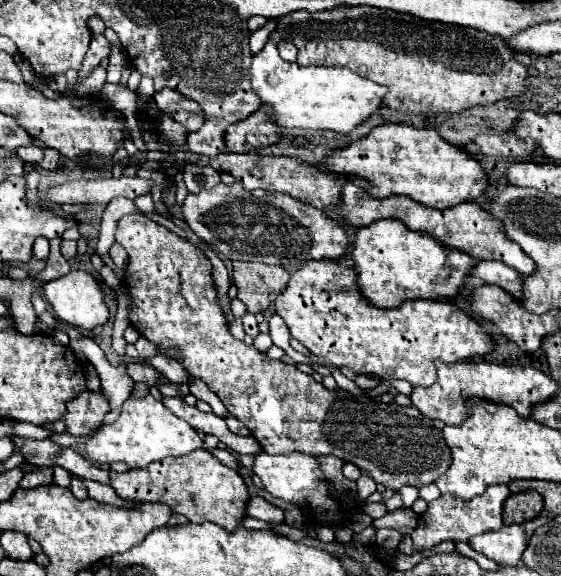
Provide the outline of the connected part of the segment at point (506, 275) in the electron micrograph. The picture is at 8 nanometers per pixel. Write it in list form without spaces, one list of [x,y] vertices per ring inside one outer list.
[[[479,260],[473,268],[473,276],[481,278],[485,284],[497,284],[503,290],[511,292],[517,300],[523,298],[523,274],[515,268],[507,266],[505,262],[483,262]]]

